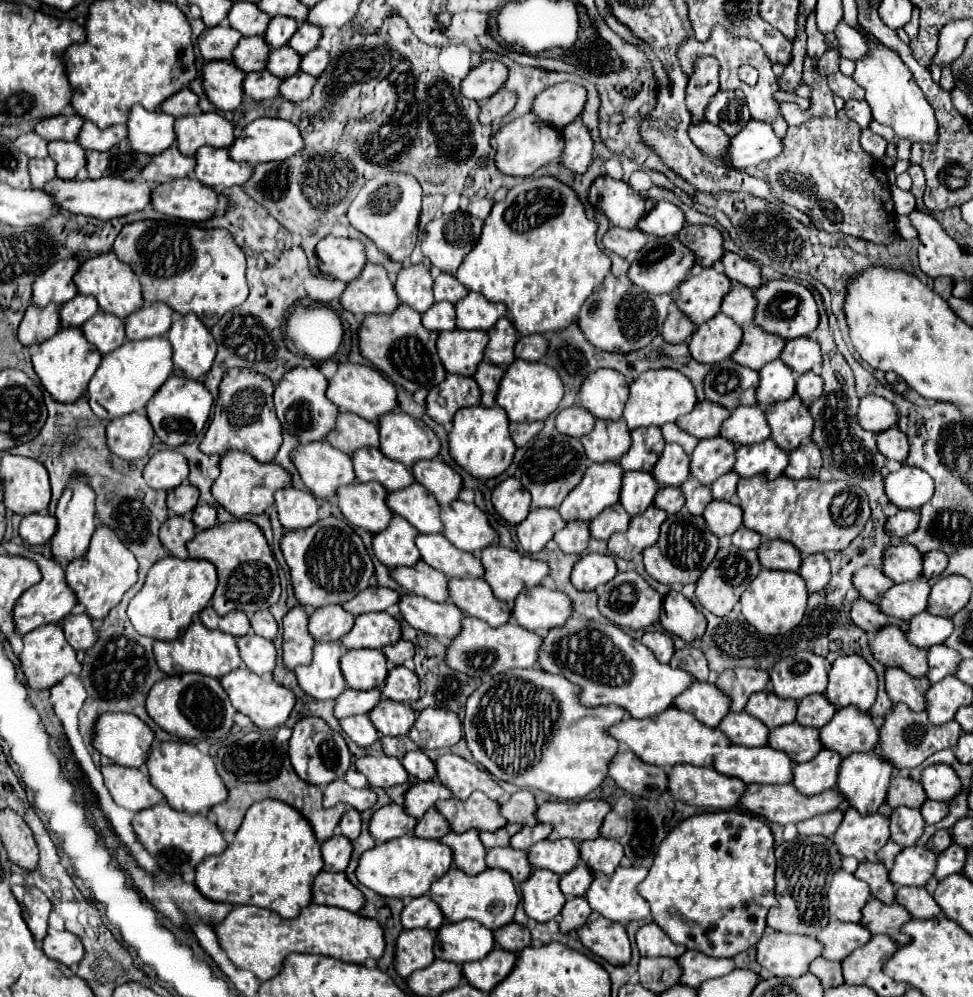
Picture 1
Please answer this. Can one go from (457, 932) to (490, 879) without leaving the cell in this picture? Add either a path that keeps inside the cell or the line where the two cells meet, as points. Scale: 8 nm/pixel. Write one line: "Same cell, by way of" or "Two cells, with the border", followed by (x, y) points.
Two cells, with the border (445, 922), (452, 924), (465, 921), (466, 919), (473, 919), (493, 932)

